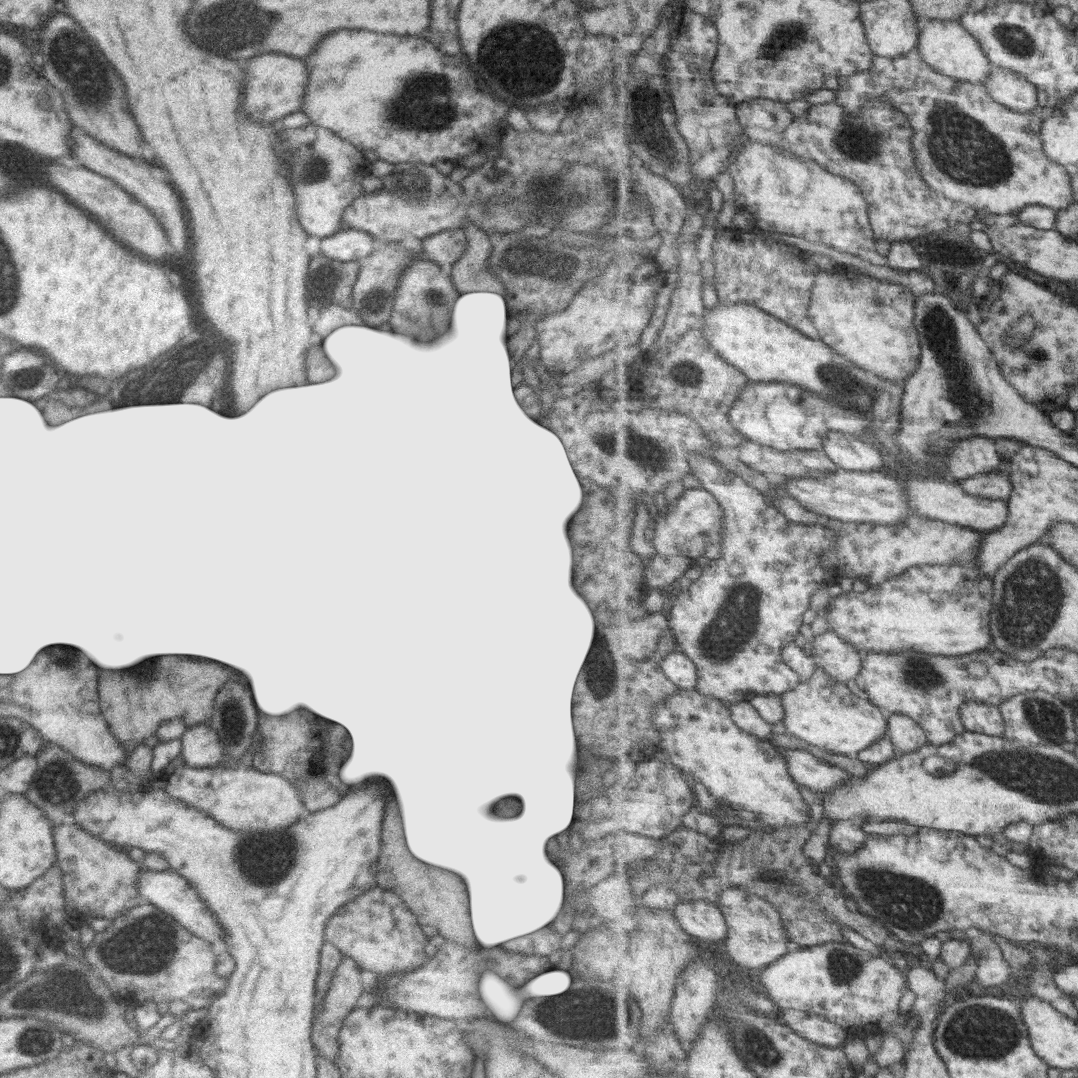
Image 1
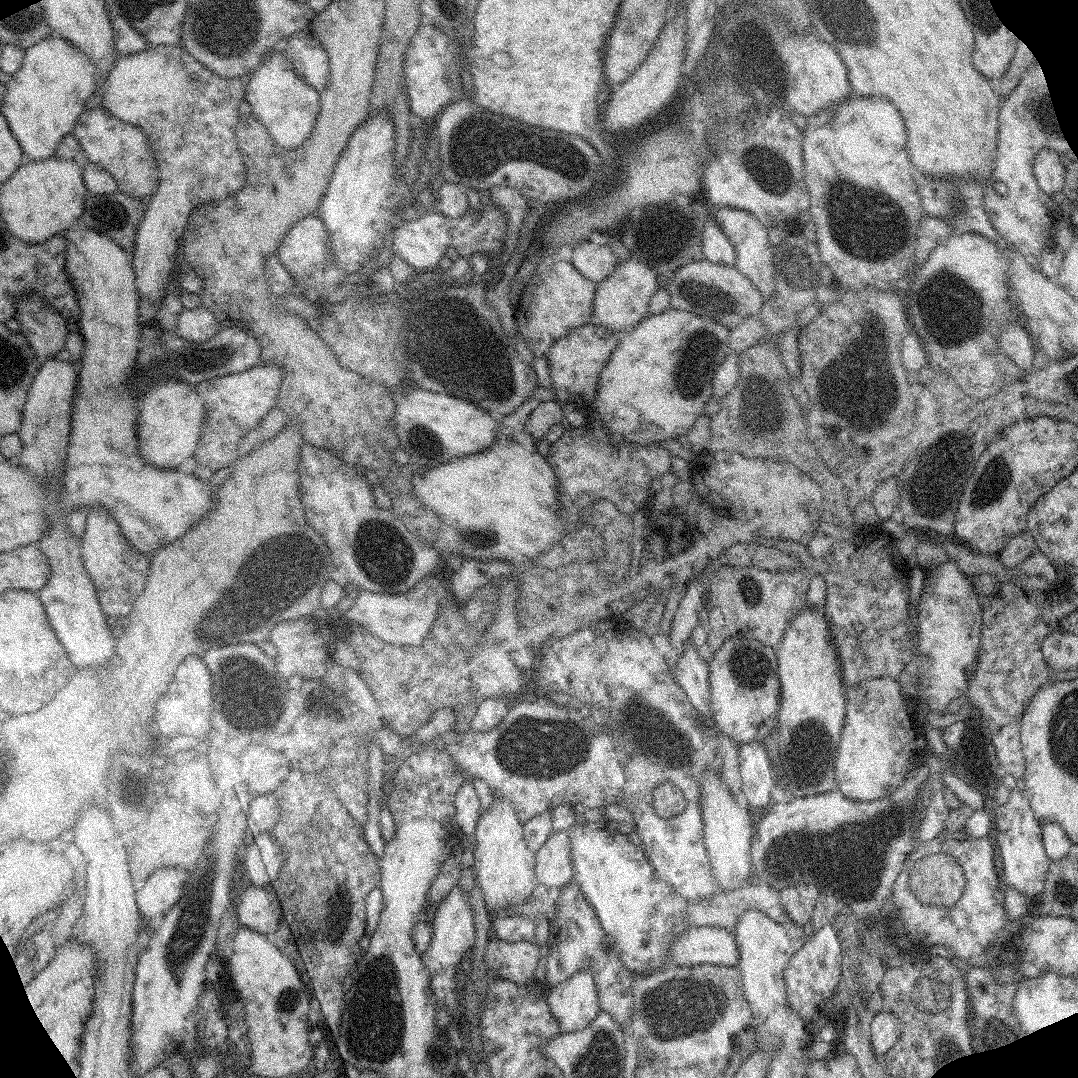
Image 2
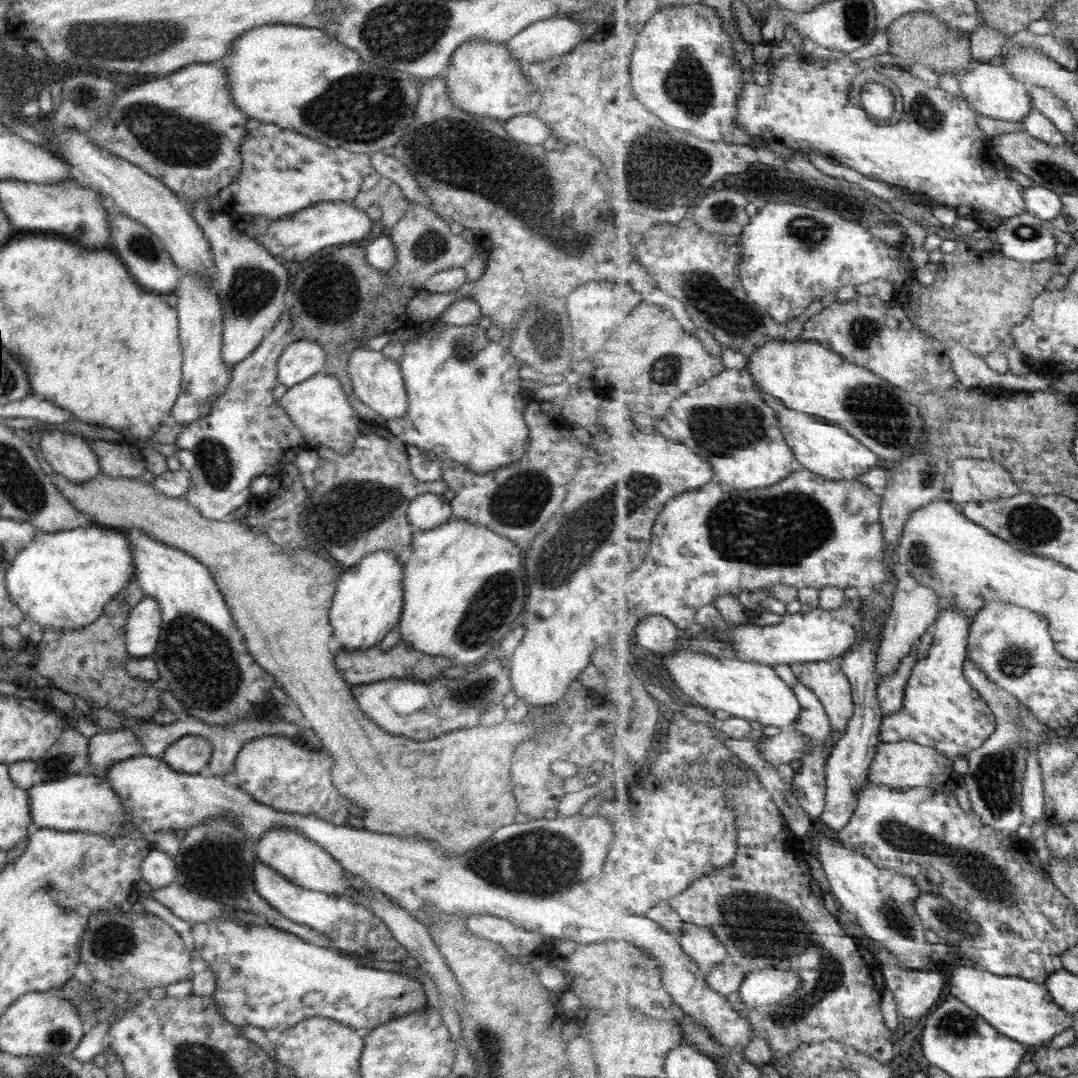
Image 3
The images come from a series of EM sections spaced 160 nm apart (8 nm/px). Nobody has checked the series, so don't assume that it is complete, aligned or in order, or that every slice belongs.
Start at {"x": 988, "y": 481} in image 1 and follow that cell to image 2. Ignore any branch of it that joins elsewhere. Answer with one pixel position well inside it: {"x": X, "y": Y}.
{"x": 723, "y": 911}

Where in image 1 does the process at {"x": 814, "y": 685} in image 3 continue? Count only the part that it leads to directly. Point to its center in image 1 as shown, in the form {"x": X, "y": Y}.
{"x": 842, "y": 663}

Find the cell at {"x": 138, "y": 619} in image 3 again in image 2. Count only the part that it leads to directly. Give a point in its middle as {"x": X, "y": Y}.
{"x": 304, "y": 252}

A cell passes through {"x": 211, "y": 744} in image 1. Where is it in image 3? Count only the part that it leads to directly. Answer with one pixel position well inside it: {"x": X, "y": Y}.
{"x": 190, "y": 755}

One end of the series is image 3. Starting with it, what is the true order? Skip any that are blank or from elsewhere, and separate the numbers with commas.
3, 2, 1

